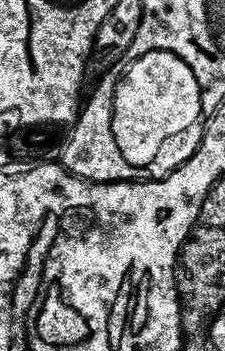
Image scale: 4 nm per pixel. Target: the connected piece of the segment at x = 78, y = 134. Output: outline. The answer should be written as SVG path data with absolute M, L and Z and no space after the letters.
M116 66L100 72L97 88L84 100L78 110L75 125L65 136L61 144L59 162L73 175L86 179L89 183L128 183L131 179L129 163L119 153L119 145L115 145L113 131L109 128L109 117L113 110L113 94L117 88L119 71Z

